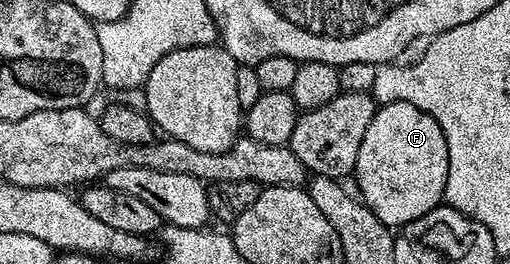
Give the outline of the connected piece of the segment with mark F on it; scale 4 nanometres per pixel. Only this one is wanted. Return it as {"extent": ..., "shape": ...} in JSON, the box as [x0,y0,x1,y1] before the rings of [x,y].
{"extent":[352,101,448,227],"shape":[[[393,101],[375,108],[372,123],[368,123],[364,139],[360,139],[360,155],[356,155],[352,177],[358,180],[357,192],[362,204],[368,206],[376,219],[384,224],[403,227],[428,215],[443,204],[448,183],[448,143],[440,123],[436,123],[432,115],[420,111],[420,107],[412,107],[412,103]]]}

